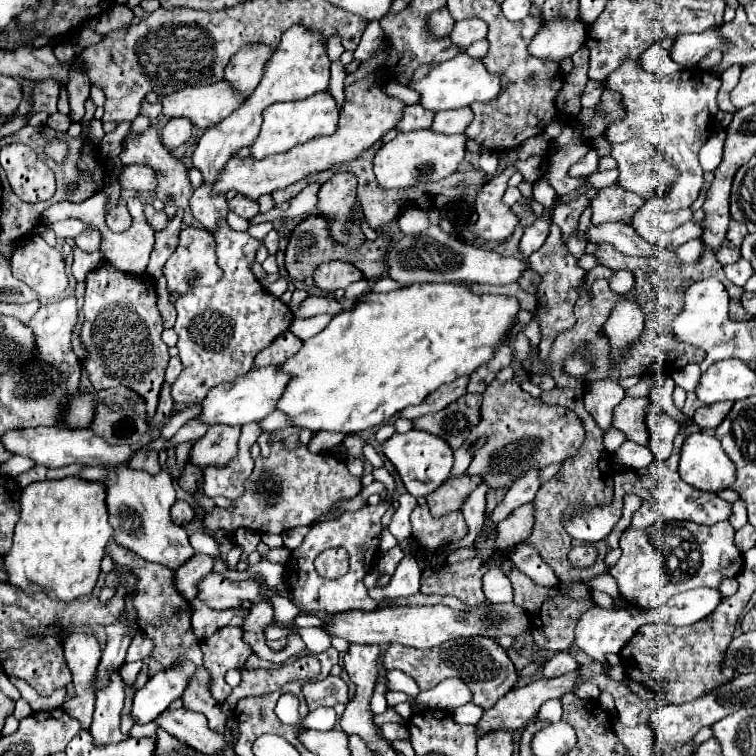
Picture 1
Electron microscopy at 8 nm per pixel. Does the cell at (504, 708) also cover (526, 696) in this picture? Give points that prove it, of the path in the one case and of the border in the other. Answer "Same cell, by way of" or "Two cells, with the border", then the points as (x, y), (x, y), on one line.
Same cell, by way of (515, 708)

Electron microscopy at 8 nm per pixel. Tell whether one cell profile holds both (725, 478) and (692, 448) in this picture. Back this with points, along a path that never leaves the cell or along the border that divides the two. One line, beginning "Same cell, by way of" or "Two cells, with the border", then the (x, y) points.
Same cell, by way of (709, 464)

